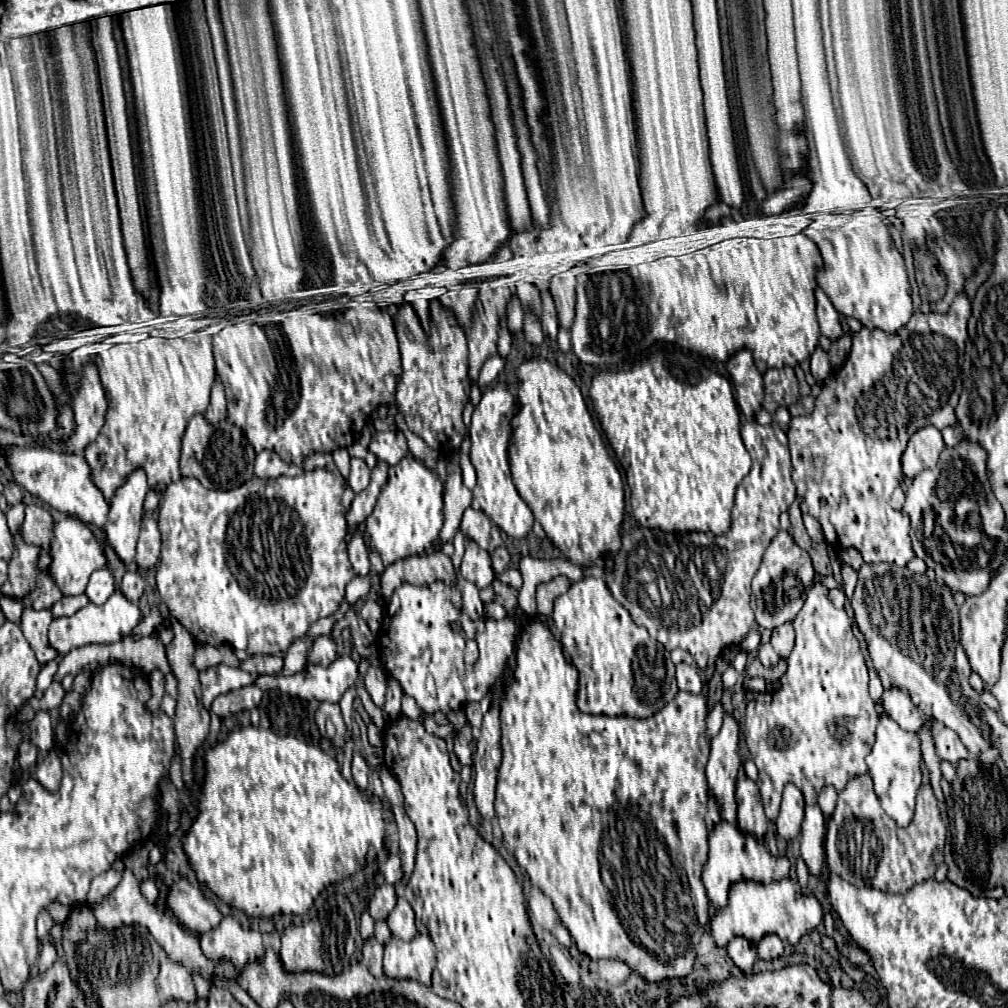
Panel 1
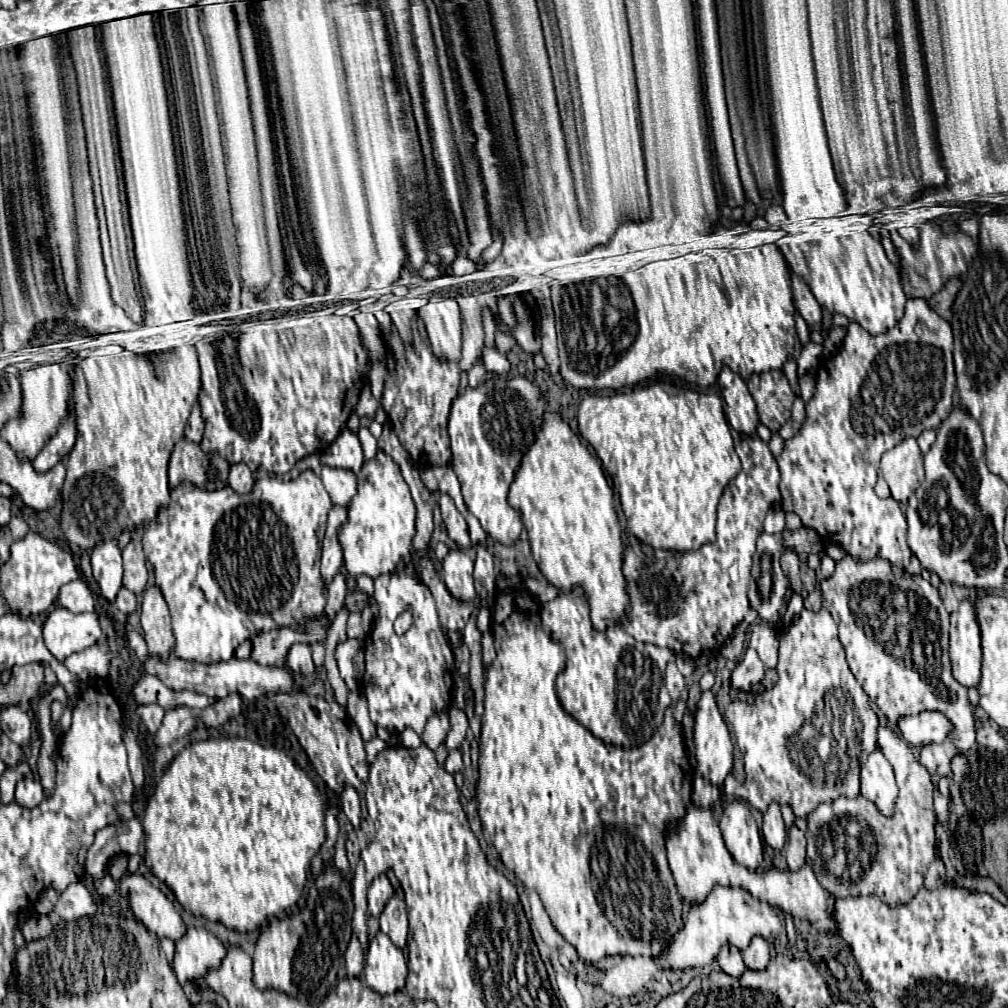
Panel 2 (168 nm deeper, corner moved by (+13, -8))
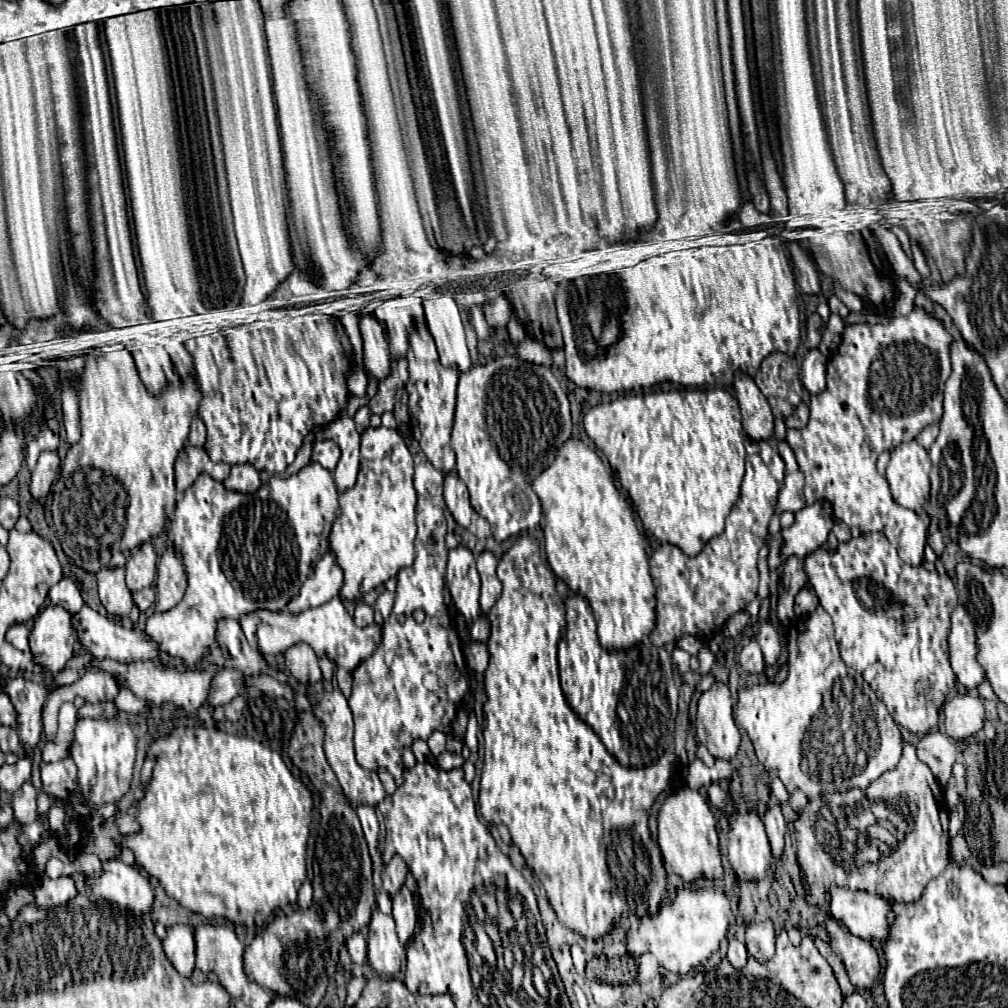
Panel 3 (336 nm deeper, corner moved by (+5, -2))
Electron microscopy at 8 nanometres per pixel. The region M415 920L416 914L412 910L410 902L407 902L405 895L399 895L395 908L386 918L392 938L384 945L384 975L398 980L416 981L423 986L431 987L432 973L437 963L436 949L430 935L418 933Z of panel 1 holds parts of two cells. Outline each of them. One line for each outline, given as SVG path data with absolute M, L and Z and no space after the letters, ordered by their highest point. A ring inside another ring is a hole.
M399 895L395 908L386 918L386 924L392 937L404 941L412 940L418 934L415 920L416 914L412 910L410 902L407 902L405 895Z
M418 933L408 941L392 937L384 945L384 975L390 978L408 979L431 987L436 963L436 949L428 934Z

